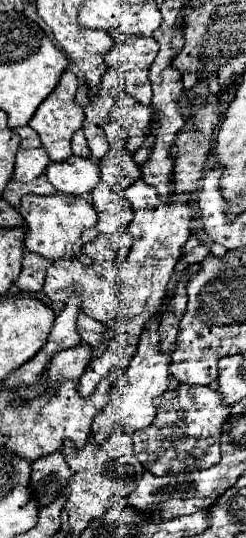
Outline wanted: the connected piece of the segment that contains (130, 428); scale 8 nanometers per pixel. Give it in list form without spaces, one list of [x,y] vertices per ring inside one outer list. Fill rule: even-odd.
[[[153,318],[145,326],[145,330],[141,332],[141,338],[139,338],[137,352],[131,358],[131,364],[127,368],[127,386],[123,386],[123,388],[117,388],[117,384],[111,386],[109,404],[105,406],[103,412],[99,412],[99,416],[95,416],[93,438],[97,444],[103,444],[103,440],[107,440],[111,436],[111,432],[115,432],[115,426],[121,426],[127,430],[127,434],[133,434],[135,430],[147,428],[153,422],[153,418],[155,418],[153,400],[167,390],[167,386],[169,386],[169,364],[171,364],[171,356],[165,356],[159,352],[157,326],[159,326],[159,318]]]

